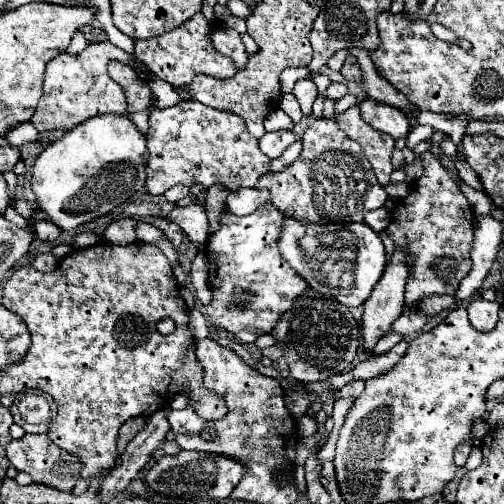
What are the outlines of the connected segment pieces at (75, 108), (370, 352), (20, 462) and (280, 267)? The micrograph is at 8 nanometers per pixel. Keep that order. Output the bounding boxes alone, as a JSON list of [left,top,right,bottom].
[[32,41,136,133],[362,249,408,359],[6,433,80,491],[206,203,308,343]]

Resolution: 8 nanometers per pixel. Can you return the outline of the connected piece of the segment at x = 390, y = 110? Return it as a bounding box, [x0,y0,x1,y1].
[360,99,410,139]

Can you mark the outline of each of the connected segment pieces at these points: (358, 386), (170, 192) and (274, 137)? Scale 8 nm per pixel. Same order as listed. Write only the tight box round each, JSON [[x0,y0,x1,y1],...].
[[340,381,364,399],[164,185,188,201],[260,129,296,159]]

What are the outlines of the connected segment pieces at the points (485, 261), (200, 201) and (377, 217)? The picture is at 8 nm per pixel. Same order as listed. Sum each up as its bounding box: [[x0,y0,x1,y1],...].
[[456,215,502,301],[190,183,206,211],[364,207,390,233]]

